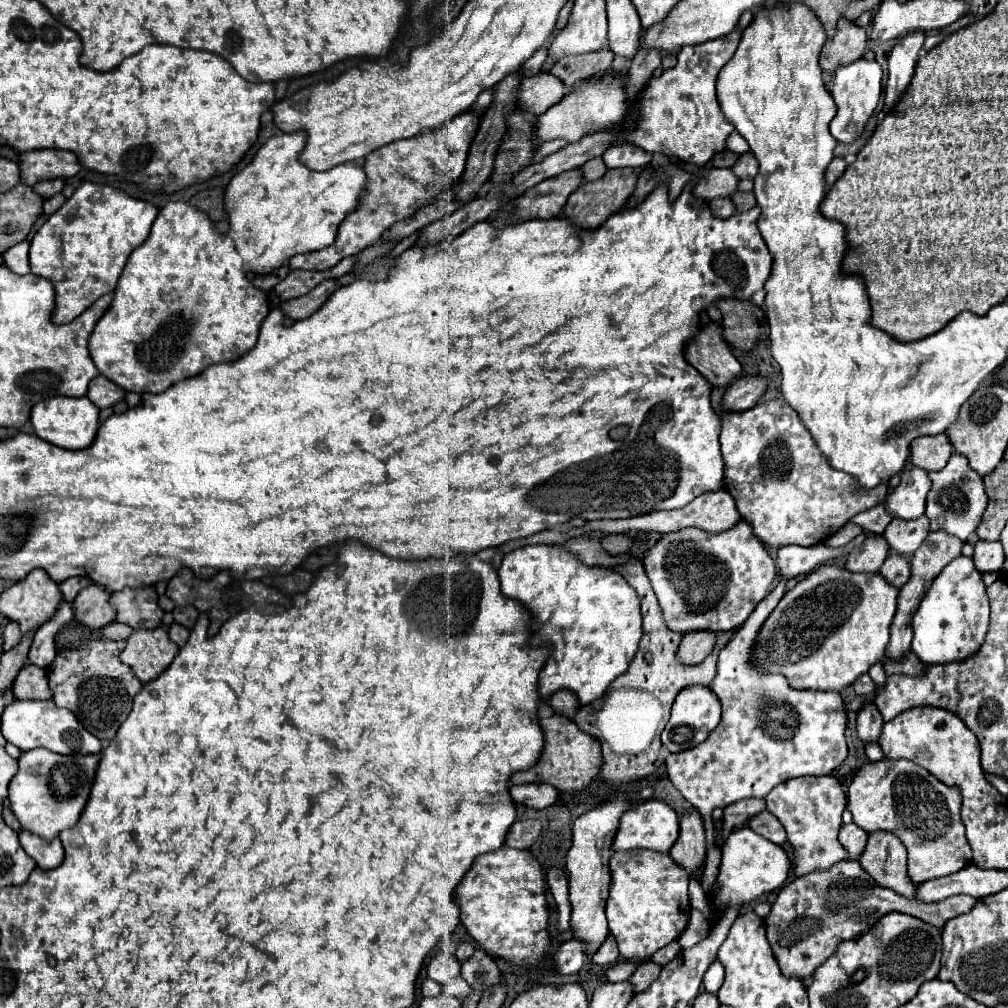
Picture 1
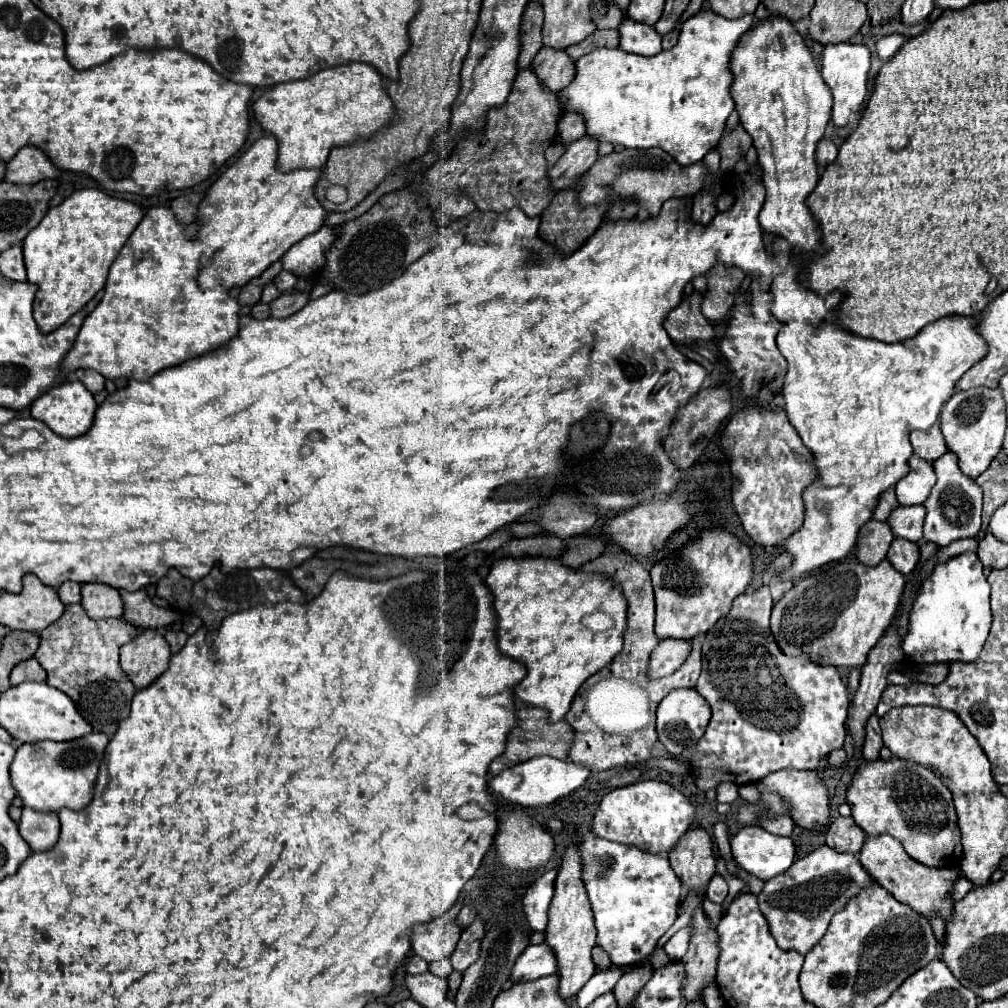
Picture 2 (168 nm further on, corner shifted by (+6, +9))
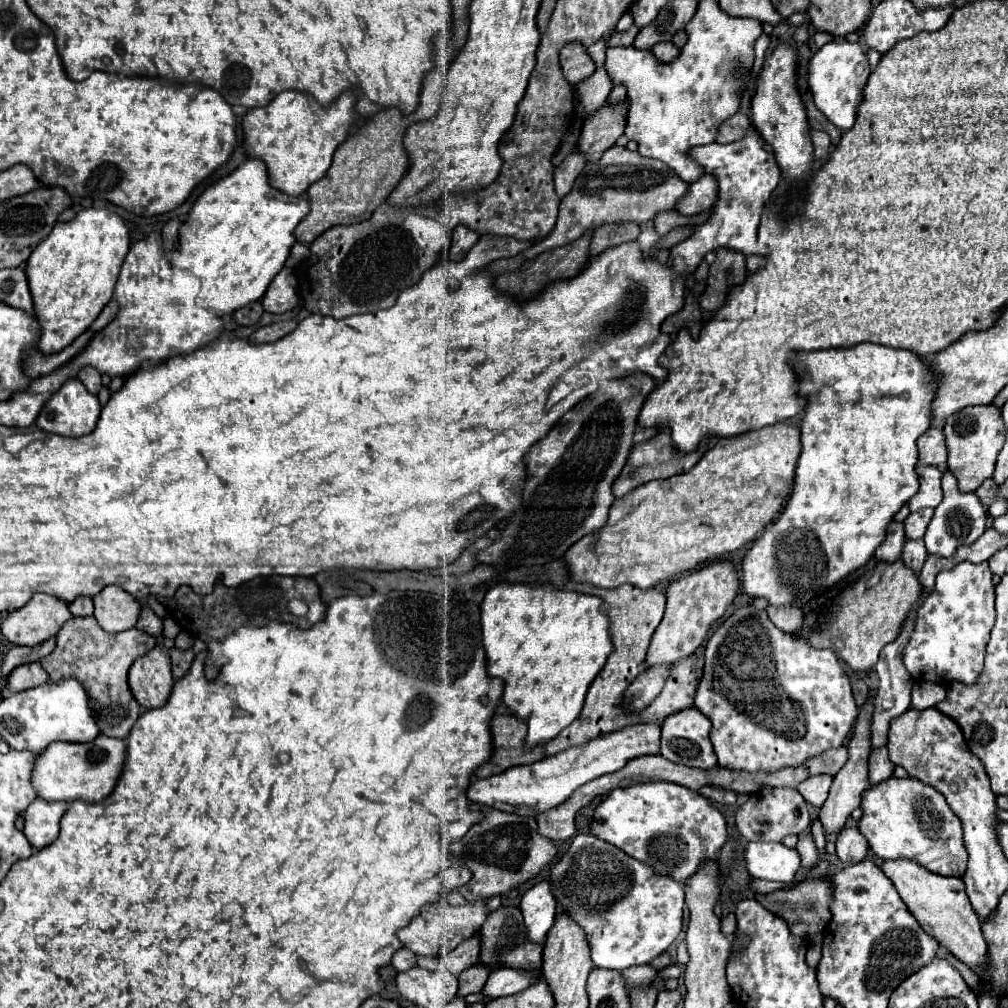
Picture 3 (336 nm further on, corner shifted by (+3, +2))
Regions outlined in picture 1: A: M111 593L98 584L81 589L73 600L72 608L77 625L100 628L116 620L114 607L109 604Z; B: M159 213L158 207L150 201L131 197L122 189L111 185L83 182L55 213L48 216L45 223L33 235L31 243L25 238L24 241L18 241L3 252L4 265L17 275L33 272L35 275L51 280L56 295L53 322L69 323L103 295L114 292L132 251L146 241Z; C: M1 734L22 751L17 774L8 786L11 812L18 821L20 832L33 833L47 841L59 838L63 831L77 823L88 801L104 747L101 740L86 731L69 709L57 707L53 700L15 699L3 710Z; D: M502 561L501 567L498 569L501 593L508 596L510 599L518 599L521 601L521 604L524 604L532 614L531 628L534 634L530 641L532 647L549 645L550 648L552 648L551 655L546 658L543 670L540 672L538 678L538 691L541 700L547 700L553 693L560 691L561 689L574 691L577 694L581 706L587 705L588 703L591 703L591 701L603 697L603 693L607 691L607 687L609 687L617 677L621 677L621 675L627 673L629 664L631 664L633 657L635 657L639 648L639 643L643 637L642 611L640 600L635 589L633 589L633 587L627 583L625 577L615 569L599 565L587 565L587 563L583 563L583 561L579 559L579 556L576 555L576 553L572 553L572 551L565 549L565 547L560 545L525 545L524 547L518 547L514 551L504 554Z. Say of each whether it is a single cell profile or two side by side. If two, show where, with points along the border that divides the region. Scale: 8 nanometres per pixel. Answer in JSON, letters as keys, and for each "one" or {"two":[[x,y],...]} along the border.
{"A":"one","B":{"two":[[30,243],[27,249],[30,271]]},"C":{"two":[[22,752],[33,747],[44,747],[59,754],[99,754]]},"D":"one"}

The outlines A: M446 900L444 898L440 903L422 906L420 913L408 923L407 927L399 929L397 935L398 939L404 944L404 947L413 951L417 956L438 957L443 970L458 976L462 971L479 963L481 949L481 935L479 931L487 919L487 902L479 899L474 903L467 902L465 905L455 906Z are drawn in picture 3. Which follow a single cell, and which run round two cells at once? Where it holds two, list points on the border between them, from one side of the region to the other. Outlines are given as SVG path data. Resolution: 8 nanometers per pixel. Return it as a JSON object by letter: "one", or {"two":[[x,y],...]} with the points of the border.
{"A":{"two":[[478,932],[474,932],[439,958]]}}

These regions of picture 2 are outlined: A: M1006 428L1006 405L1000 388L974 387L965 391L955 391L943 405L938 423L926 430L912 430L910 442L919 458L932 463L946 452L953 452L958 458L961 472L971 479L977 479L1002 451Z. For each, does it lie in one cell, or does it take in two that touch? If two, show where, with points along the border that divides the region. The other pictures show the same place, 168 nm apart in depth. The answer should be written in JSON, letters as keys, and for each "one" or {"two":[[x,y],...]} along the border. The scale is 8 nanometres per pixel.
{"A":{"two":[[939,422],[940,432],[948,450]]}}

